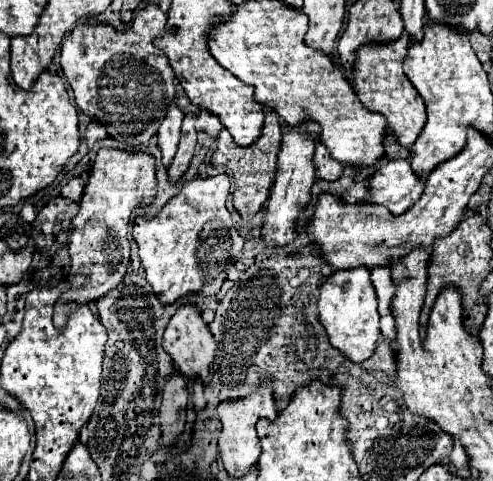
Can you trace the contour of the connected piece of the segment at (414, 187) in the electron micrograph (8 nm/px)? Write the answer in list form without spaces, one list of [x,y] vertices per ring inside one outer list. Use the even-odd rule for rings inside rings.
[[[397,158],[381,162],[369,180],[367,202],[383,204],[393,214],[403,214],[409,210],[423,194],[425,182],[411,168],[409,160]]]

